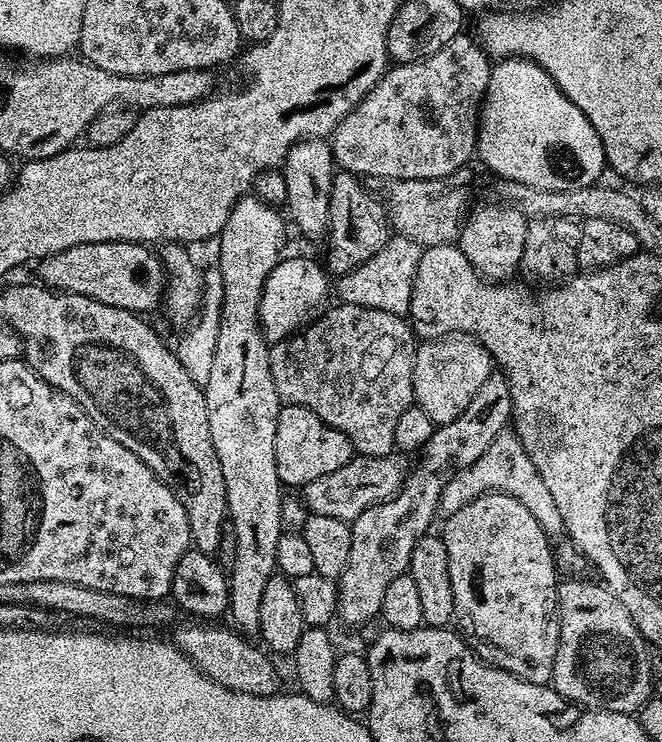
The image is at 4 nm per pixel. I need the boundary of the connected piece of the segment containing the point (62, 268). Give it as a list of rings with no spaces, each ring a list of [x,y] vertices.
[[[91,244],[80,246],[64,253],[63,256],[51,256],[39,265],[40,272],[44,275],[43,283],[70,295],[82,295],[84,298],[97,300],[106,306],[116,307],[118,310],[147,314],[156,307],[161,307],[166,296],[166,273],[164,261],[156,256],[151,247],[142,244]]]

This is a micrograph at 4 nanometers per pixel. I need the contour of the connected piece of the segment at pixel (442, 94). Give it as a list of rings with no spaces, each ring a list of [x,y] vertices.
[[[461,34],[458,38],[454,38],[454,42],[450,42],[446,47],[431,55],[430,58],[418,59],[410,64],[400,64],[393,67],[388,75],[381,80],[376,91],[364,99],[363,104],[352,112],[339,128],[336,129],[330,140],[332,149],[332,159],[335,167],[340,168],[344,172],[349,172],[352,176],[369,176],[372,180],[388,180],[387,182],[399,182],[402,180],[442,180],[453,174],[463,173],[464,167],[471,162],[472,156],[478,152],[478,137],[480,135],[480,113],[484,107],[484,98],[488,95],[488,87],[490,86],[490,78],[492,77],[493,61],[487,52],[475,39],[472,40],[468,34]]]

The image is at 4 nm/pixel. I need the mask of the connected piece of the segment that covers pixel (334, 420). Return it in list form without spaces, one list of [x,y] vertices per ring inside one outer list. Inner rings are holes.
[[[344,304],[339,307],[334,309],[333,312],[325,311],[303,334],[297,334],[287,342],[277,343],[271,349],[272,380],[276,384],[276,393],[280,395],[281,405],[290,408],[305,408],[308,412],[314,413],[329,428],[333,428],[343,434],[350,441],[350,444],[352,440],[353,446],[364,455],[364,458],[391,457],[396,452],[396,431],[398,430],[400,419],[408,413],[409,408],[413,407],[416,398],[416,391],[414,390],[414,362],[416,361],[418,340],[414,335],[413,325],[405,317],[386,314],[378,310],[359,308],[353,304]]]

